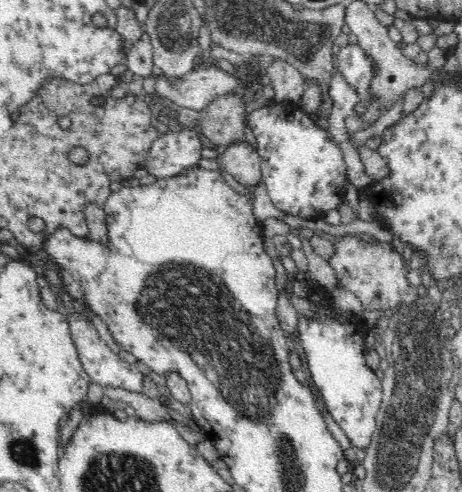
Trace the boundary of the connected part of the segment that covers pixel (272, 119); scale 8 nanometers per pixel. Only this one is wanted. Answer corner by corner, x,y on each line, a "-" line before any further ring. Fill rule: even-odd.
268,104
247,114
245,120
256,138
261,162
261,182
266,185
266,190
278,210
300,218
315,218
340,206
344,201
341,184
347,179
346,162
329,131
318,126
313,115
300,110
296,105
290,107
286,104
285,110
276,104

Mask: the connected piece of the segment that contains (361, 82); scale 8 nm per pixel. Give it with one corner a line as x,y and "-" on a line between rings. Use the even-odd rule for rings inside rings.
349,44
341,47
337,54
337,69
343,78
356,89
361,102
370,98
370,80
374,74
374,63
360,45

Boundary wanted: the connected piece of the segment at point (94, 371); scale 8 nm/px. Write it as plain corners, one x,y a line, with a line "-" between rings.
76,306
76,311
71,315
66,314
66,316
68,316
69,331
76,345
79,359
91,381
102,385
102,387
112,386
114,388
130,390
132,393
143,393
143,372
140,372
135,365
133,366
121,360
118,355
104,343
104,340
102,340
100,334
98,334
86,313

